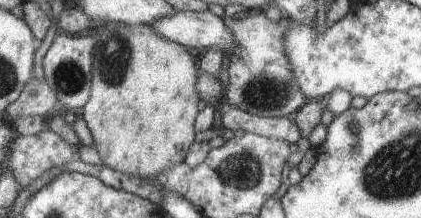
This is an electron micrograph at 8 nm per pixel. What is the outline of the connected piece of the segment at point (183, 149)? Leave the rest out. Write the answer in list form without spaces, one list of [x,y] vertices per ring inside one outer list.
[[[102,22],[101,24],[95,24],[94,35],[98,36],[98,43],[93,51],[91,94],[88,101],[81,107],[78,113],[83,115],[83,119],[92,133],[93,147],[98,151],[98,155],[101,157],[100,161],[114,171],[145,180],[155,178],[158,174],[162,174],[164,170],[184,163],[184,157],[186,157],[190,145],[194,143],[194,135],[196,135],[196,131],[194,131],[194,119],[196,119],[196,115],[200,111],[198,109],[200,95],[196,87],[199,71],[196,69],[196,63],[194,63],[192,55],[179,43],[164,39],[150,24],[138,25]]]

